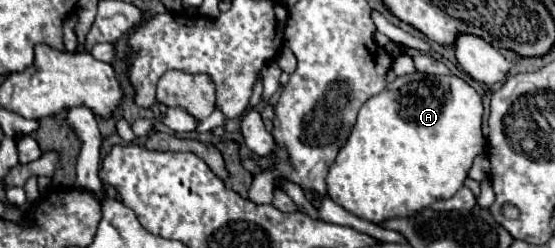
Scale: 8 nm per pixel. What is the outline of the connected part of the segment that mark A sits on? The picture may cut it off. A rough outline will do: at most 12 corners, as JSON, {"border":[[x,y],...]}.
{"border":[[397,77],[361,107],[327,195],[373,223],[461,189],[481,95]]}

